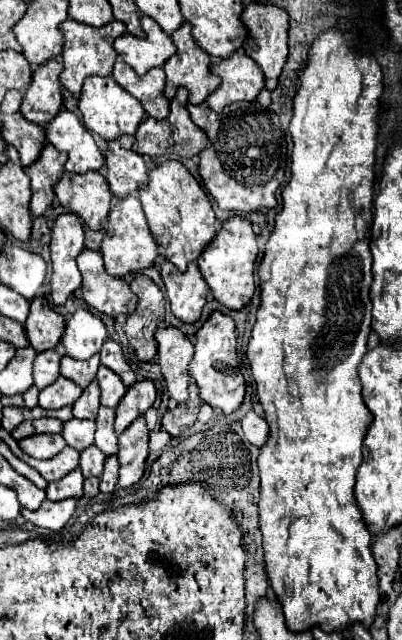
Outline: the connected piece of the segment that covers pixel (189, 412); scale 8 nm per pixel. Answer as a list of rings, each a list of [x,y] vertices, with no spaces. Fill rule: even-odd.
[[[194,383],[188,387],[188,391],[190,391],[190,399],[186,403],[176,405],[174,409],[168,409],[162,417],[162,429],[166,429],[172,437],[178,437],[182,431],[186,431],[196,421],[196,413],[198,413],[202,399]]]

